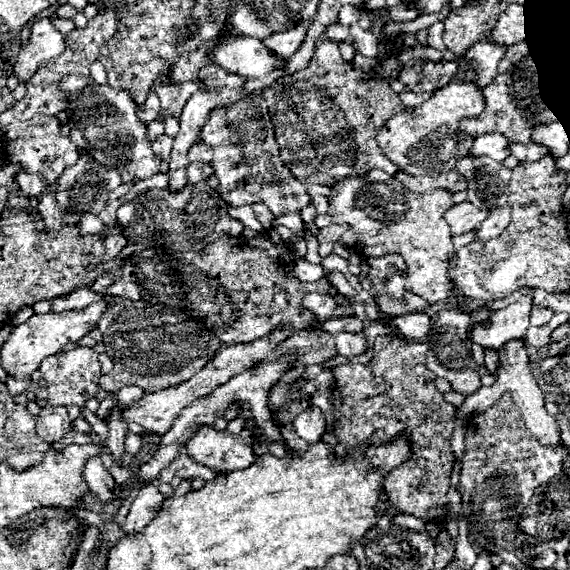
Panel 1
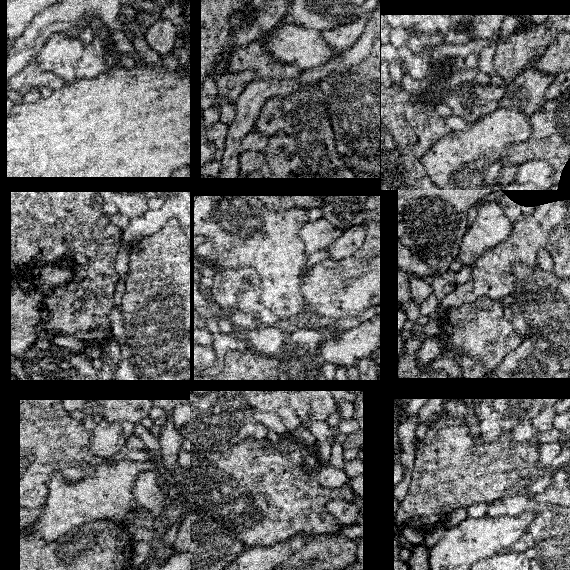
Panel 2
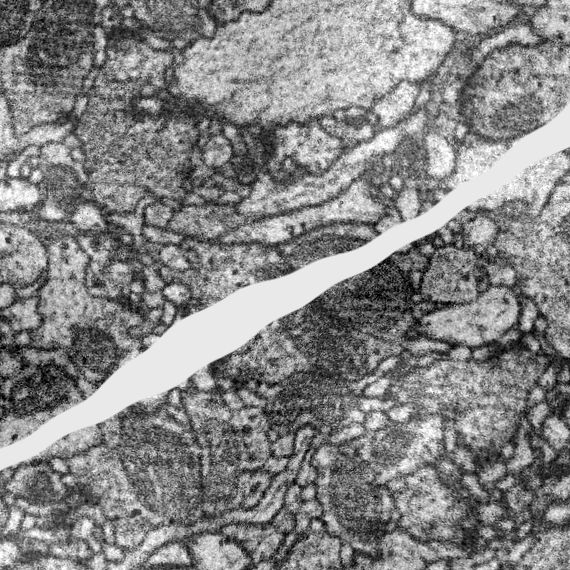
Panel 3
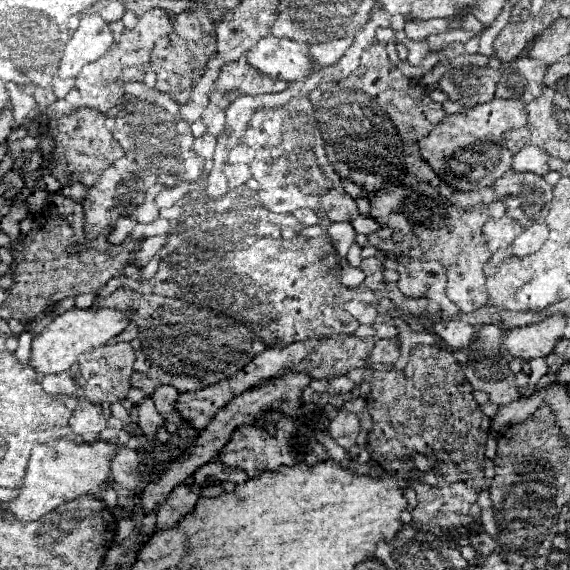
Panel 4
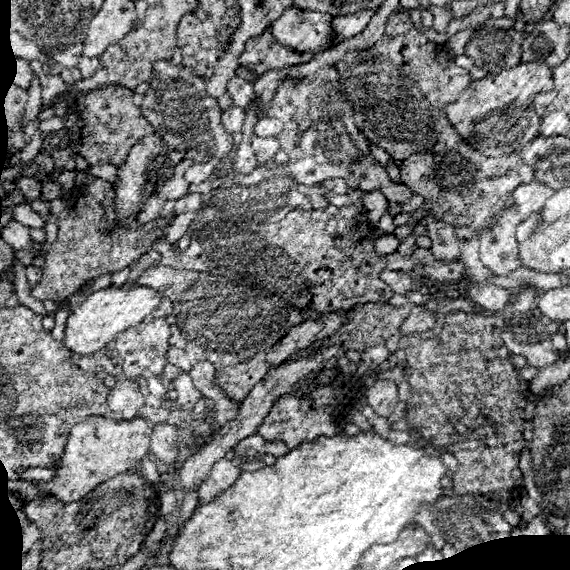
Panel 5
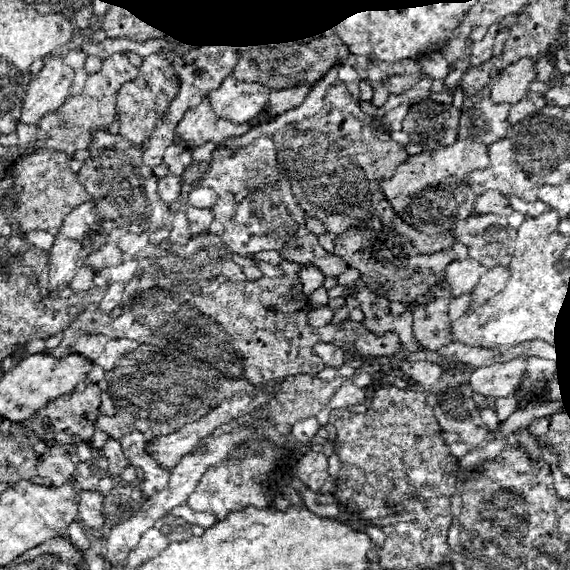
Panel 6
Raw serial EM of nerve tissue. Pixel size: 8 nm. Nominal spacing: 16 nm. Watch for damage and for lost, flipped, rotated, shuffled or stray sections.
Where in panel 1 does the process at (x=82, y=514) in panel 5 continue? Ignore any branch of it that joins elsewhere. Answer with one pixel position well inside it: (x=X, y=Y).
(x=0, y=568)

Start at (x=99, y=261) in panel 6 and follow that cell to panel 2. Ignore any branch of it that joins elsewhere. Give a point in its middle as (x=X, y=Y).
(x=544, y=422)

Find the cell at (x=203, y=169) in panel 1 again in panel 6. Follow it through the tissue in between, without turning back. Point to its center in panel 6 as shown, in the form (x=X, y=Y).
(x=199, y=218)

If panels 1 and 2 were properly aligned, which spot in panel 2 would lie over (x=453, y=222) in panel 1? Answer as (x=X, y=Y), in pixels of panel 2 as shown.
(x=308, y=238)

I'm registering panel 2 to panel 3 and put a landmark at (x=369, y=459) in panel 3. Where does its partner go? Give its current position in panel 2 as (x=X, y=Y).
(x=544, y=362)

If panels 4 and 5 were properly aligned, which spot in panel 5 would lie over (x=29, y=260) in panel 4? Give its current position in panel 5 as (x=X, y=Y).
(x=62, y=240)

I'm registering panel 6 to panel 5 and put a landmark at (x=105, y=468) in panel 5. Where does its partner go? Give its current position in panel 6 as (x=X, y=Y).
(x=33, y=534)

